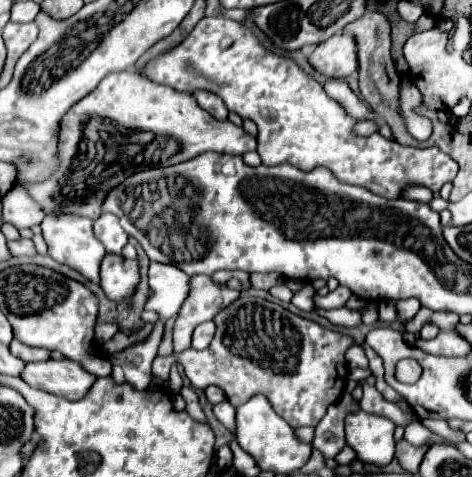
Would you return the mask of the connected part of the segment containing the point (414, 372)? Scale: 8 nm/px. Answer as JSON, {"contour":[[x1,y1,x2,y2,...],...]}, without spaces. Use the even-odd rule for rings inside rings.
{"contour":[[404,359,398,362,395,370,395,377,402,383,411,384,418,380,422,368,414,359]]}

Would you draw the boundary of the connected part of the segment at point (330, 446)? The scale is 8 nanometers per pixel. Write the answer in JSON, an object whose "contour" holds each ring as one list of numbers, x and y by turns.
{"contour":[[344,392,336,404,328,406,328,414,320,420,314,430,312,448,320,450,328,460,334,460,336,454,344,448,344,418,348,412,358,412,360,402,352,398,352,394]]}

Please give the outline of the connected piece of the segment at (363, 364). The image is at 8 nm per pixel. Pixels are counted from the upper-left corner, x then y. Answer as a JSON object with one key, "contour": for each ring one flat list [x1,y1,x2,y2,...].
{"contour":[[352,346,346,352,346,360,350,360,350,366,358,366,358,368,368,368,368,358,364,354,364,350,360,346]]}

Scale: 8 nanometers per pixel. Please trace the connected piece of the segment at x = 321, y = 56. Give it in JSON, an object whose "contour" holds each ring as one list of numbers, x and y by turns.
{"contour":[[336,34,318,44,308,62,326,78,346,78,356,72,356,42,350,34]]}

